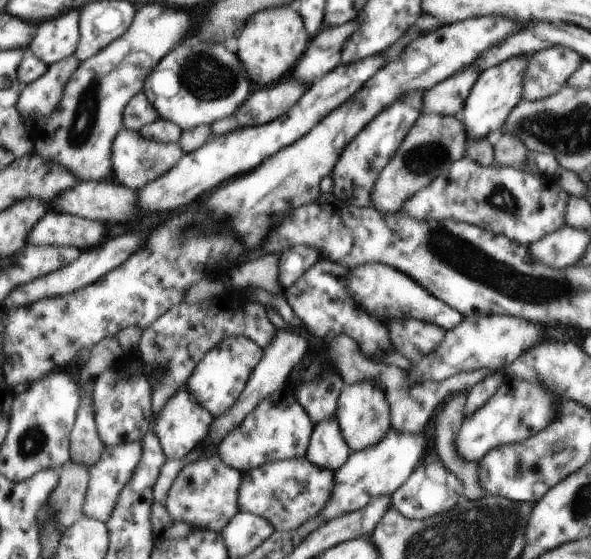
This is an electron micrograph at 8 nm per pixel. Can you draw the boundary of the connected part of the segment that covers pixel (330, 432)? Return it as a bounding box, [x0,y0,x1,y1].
[304,418,351,472]

